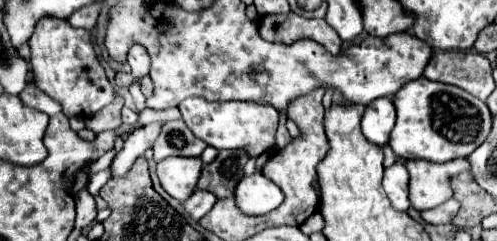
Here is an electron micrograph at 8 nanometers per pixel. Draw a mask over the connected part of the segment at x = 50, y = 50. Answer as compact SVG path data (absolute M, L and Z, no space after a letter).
M41 19L29 39L29 47L33 85L55 99L69 119L89 119L113 101L115 91L97 59L89 29L81 29L79 33L79 29L71 27L65 19Z

